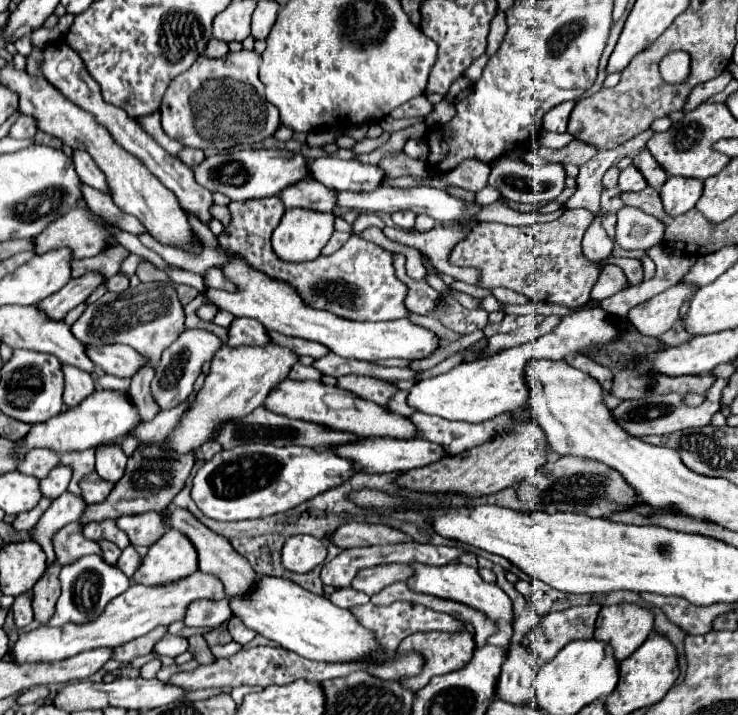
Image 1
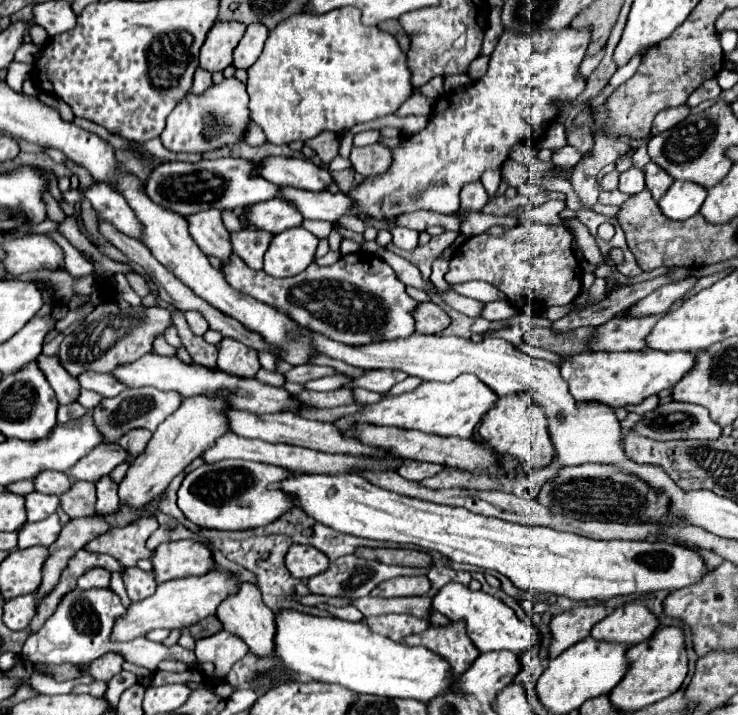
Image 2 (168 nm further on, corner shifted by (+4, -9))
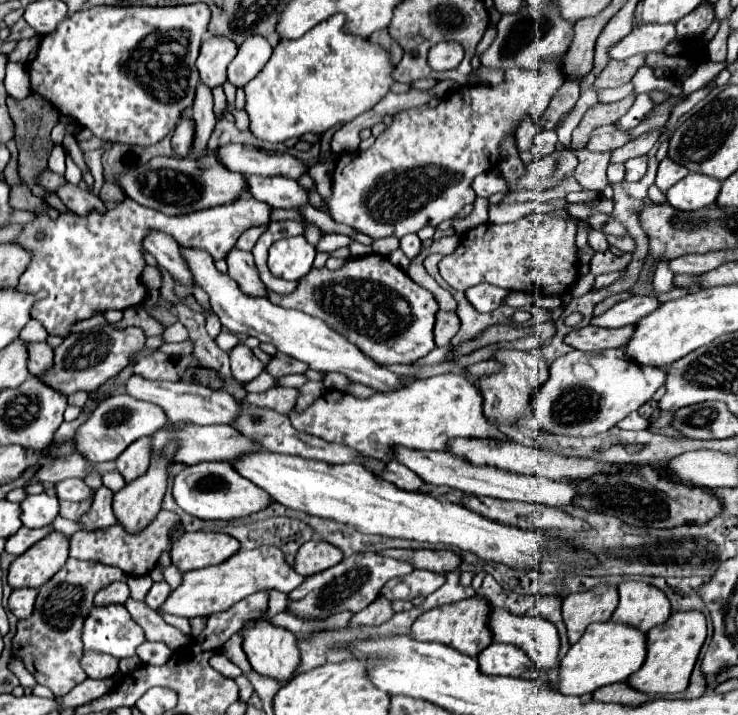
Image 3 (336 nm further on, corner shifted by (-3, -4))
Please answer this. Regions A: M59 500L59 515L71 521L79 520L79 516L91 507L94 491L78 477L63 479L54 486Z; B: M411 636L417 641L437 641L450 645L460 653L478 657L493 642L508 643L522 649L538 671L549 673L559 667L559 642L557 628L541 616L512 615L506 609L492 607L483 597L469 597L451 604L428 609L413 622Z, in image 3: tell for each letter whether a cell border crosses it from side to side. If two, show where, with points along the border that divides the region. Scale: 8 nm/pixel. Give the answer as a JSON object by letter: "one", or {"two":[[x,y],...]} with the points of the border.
{"A":{"two":[[91,498],[89,497],[81,501],[60,500]]},"B":{"two":[[492,607],[488,618],[488,627],[492,632],[494,641]]}}

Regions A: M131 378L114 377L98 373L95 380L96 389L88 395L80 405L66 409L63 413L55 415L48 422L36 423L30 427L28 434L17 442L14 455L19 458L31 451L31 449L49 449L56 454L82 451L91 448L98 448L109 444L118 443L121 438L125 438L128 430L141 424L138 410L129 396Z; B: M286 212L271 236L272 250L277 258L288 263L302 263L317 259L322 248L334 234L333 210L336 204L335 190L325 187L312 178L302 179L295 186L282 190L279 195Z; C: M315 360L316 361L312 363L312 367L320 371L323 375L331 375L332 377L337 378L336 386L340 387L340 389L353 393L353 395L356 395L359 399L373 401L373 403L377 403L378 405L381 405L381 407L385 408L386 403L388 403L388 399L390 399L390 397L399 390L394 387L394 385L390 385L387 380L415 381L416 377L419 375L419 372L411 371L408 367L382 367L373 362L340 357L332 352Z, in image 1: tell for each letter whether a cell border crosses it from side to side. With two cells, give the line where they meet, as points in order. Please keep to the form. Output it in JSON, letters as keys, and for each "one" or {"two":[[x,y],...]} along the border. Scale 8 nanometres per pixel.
{"A":{"two":[[96,389],[106,388],[128,394]]},"B":{"two":[[286,210],[288,208],[301,207],[320,212],[332,212]]},"C":{"two":[[337,378],[343,374],[352,373],[386,380]]}}

